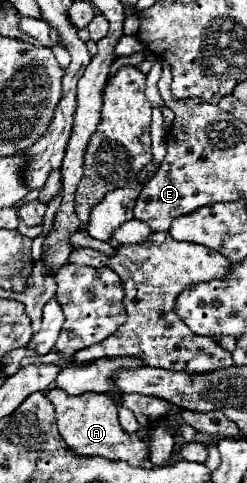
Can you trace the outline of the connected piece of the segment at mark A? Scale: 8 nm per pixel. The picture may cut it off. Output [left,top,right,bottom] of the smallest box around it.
[48,388,150,466]

